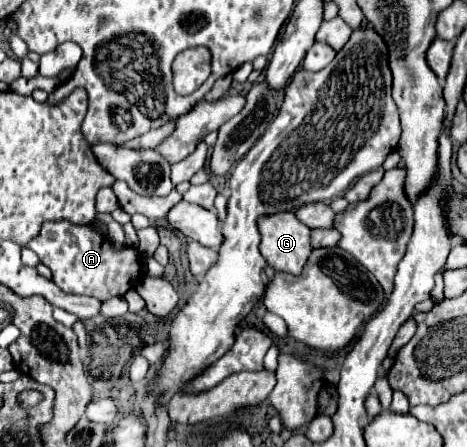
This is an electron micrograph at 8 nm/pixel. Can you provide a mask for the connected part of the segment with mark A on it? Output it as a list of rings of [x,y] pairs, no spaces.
[[[68,220],[44,222],[40,234],[26,244],[40,256],[40,262],[52,270],[54,284],[68,294],[84,294],[100,298],[102,302],[126,294],[142,276],[140,252],[136,248],[116,250],[106,236],[94,230],[92,224],[72,224]]]

